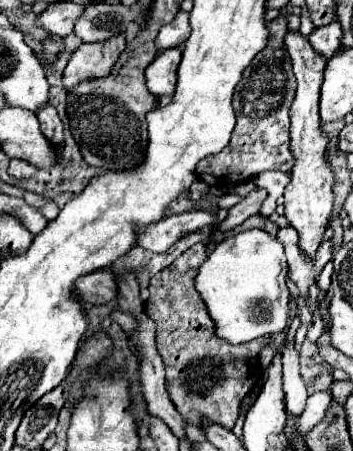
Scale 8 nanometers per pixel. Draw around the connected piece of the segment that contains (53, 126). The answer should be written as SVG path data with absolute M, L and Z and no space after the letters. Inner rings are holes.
M44 104L44 108L40 108L40 112L36 112L38 122L42 124L44 134L48 136L48 140L52 140L54 144L62 146L64 144L64 136L62 136L62 120L58 118L54 106Z

